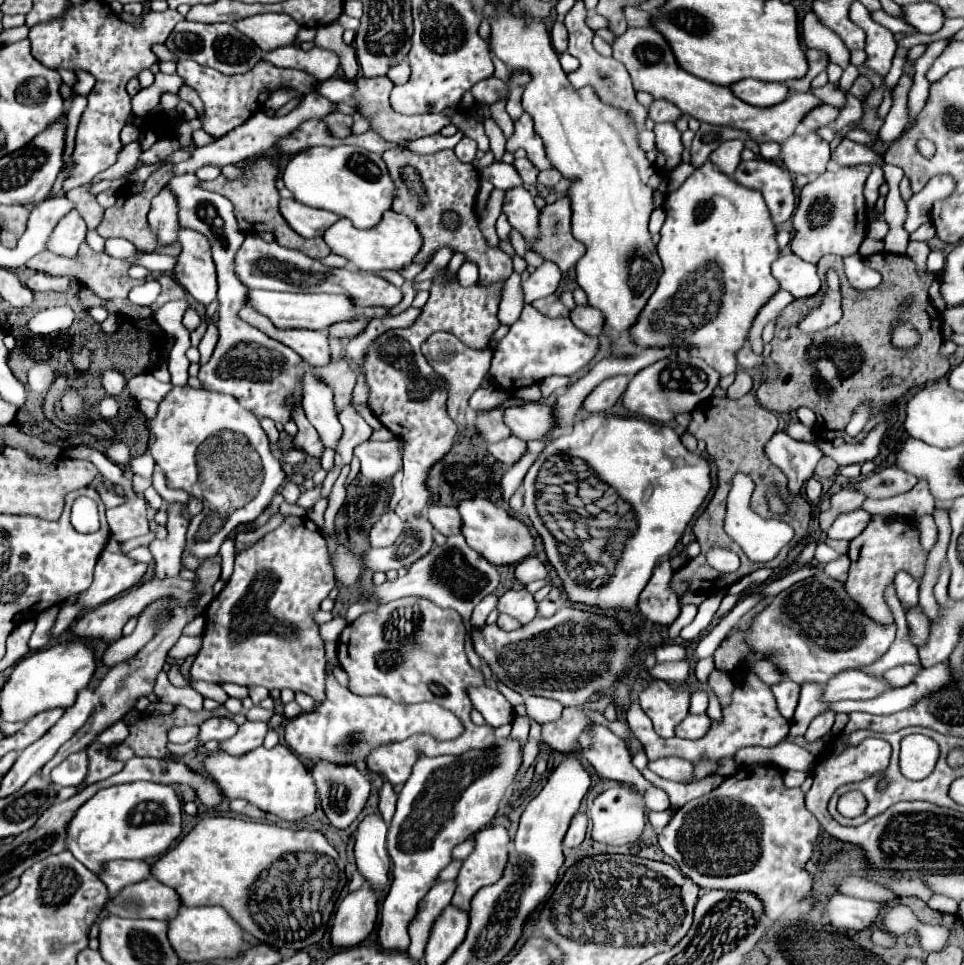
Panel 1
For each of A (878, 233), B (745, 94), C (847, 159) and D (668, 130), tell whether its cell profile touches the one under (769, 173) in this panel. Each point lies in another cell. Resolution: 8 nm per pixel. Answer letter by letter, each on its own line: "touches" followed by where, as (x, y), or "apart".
A: apart
B: apart
C: apart
D: apart

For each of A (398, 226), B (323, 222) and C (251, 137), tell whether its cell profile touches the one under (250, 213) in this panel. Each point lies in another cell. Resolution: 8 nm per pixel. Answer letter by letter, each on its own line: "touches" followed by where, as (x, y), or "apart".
A: touches (326, 244)
B: touches (291, 227)
C: touches (256, 158)

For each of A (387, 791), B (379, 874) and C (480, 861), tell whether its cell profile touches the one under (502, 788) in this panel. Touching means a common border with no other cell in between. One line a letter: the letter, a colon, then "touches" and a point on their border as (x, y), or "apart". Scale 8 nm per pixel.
A: touches (395, 807)
B: touches (387, 849)
C: touches (482, 828)

